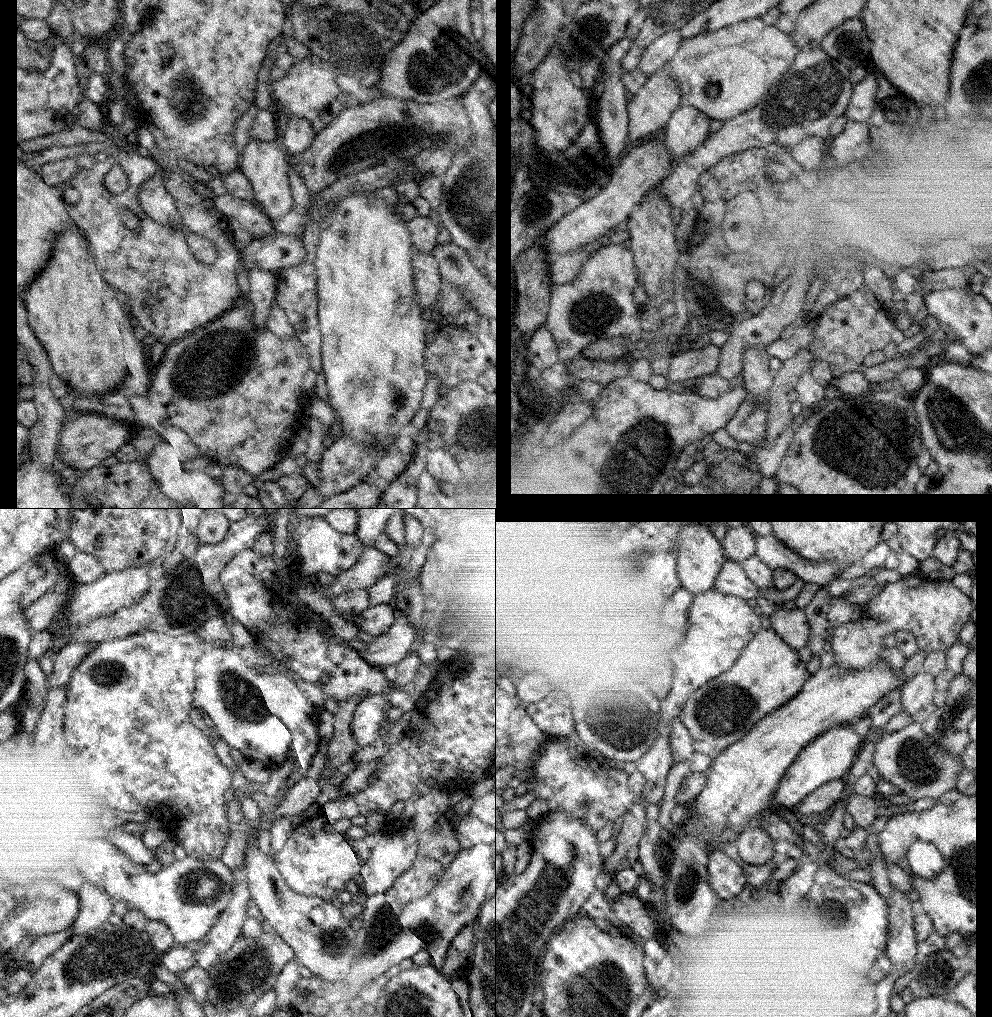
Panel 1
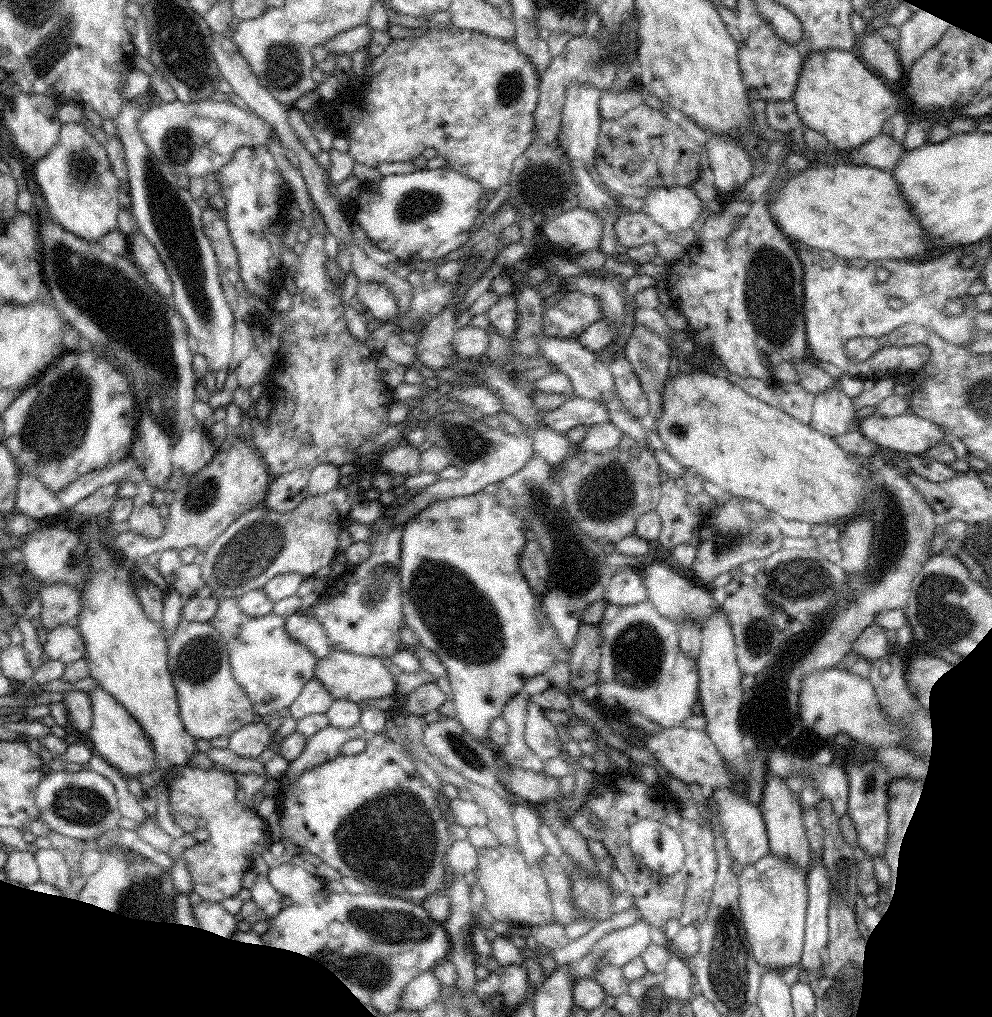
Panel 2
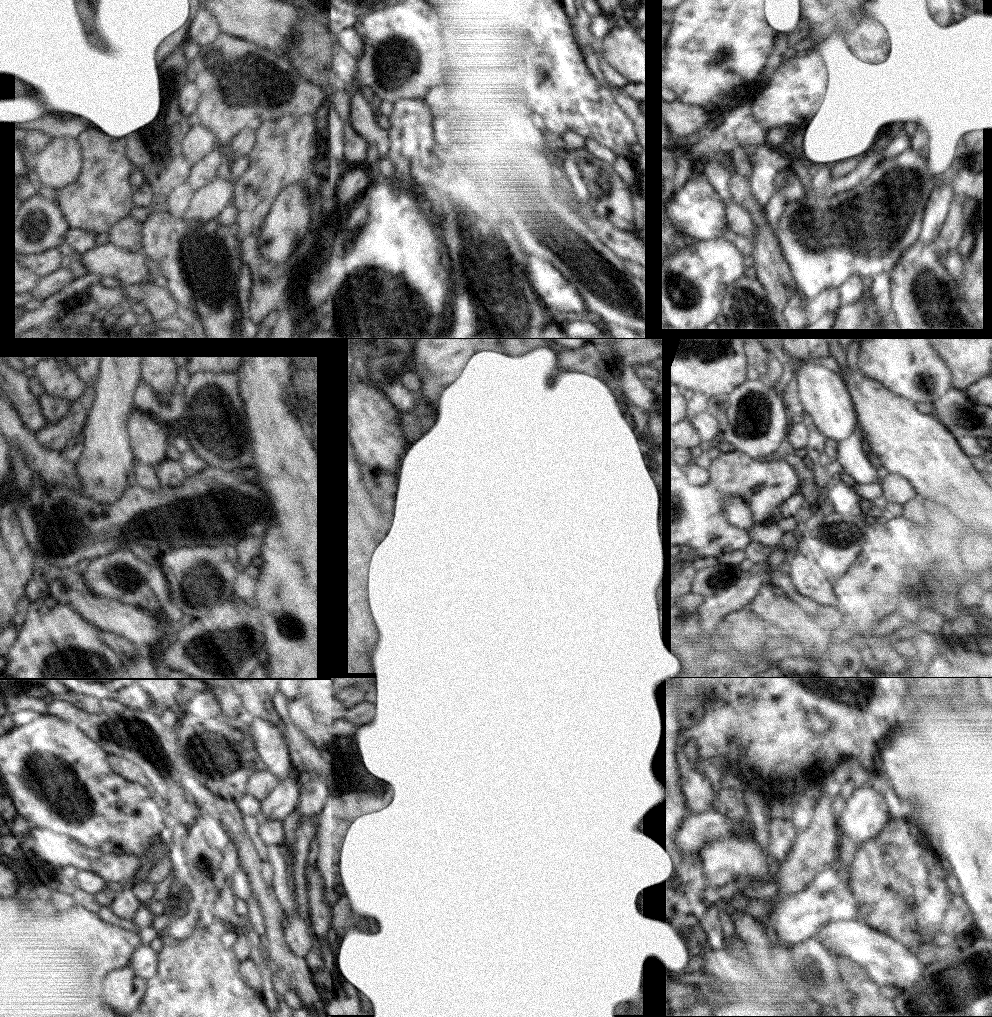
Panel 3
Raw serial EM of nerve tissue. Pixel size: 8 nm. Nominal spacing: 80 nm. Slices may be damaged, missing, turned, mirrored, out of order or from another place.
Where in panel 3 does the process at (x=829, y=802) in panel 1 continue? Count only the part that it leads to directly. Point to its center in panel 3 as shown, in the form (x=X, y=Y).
(x=851, y=457)

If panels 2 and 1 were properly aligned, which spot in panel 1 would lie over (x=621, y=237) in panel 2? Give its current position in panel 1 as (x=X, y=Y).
(x=230, y=534)

